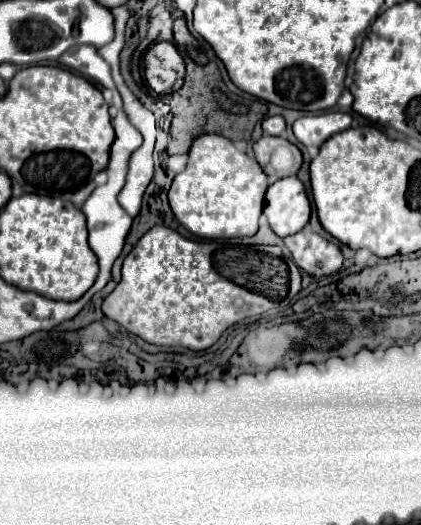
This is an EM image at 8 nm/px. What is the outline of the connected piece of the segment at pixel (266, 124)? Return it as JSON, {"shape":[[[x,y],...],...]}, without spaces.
{"shape":[[[269,116],[263,120],[263,132],[269,136],[281,136],[285,130],[285,120],[281,116]]]}

